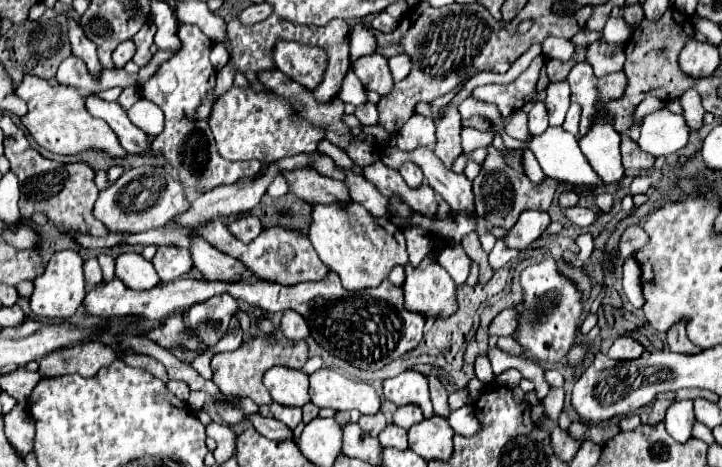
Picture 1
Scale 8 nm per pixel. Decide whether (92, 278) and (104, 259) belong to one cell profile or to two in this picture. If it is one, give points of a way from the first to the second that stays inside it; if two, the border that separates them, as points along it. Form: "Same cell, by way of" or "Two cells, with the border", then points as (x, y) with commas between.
Two cells, with the border (97, 258), (103, 272), (102, 283)

